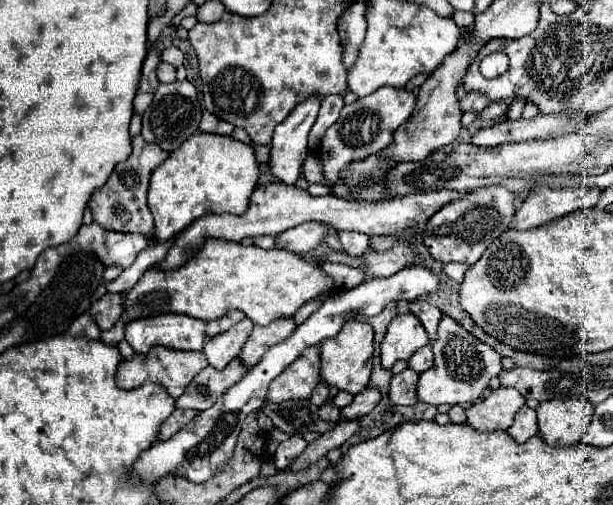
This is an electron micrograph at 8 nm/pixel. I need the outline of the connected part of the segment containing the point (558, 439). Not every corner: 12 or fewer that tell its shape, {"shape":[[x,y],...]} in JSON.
{"shape":[[547,400],[537,406],[539,432],[551,446],[583,438],[589,400]]}

